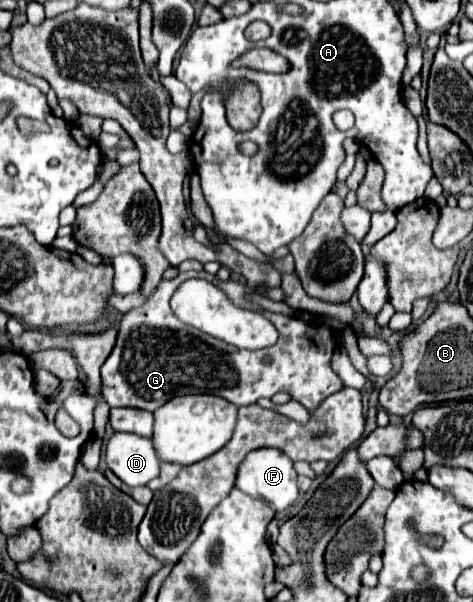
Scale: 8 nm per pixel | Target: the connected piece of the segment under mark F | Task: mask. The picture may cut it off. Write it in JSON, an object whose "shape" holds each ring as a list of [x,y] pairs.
{"shape":[[[273,447],[257,449],[245,457],[245,461],[239,467],[235,487],[249,493],[255,499],[265,499],[267,505],[271,505],[273,511],[283,511],[287,509],[299,495],[297,491],[297,471],[293,461],[281,451]]]}

